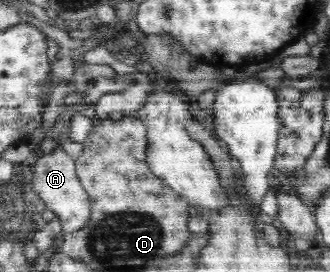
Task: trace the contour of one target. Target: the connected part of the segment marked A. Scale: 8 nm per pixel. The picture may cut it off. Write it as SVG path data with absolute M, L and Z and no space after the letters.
M58 146L51 153L40 154L32 169L33 178L29 188L38 196L38 201L42 201L41 206L51 208L59 216L64 234L83 229L89 221L91 208L89 194L76 174L76 160Z

